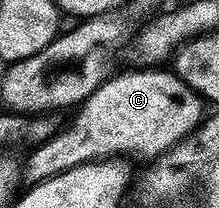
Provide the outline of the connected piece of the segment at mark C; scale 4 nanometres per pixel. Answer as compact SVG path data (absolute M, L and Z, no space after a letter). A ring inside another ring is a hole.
M130 67L127 70L127 73L118 71L109 76L92 95L88 95L86 101L73 110L74 118L63 129L59 128L46 141L35 144L29 150L31 153L26 165L24 161L24 177L27 177L27 182L47 181L89 161L139 157L140 160L149 162L153 158L161 157L171 147L189 137L202 124L203 98L199 97L177 72L165 73L165 68L162 67Z

